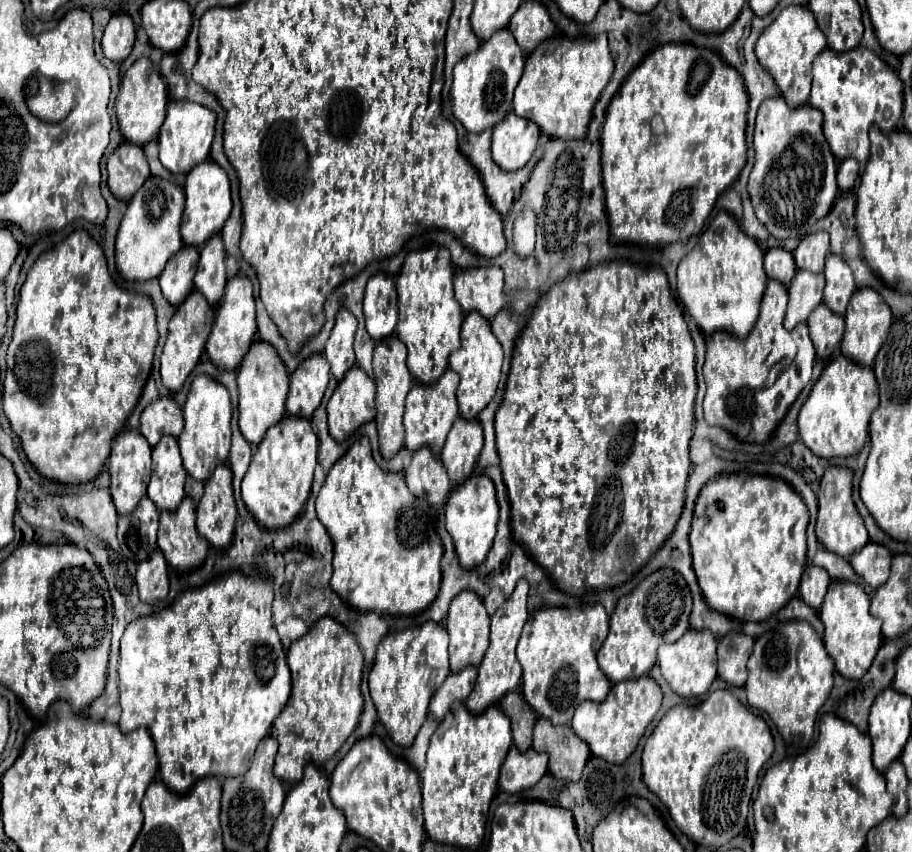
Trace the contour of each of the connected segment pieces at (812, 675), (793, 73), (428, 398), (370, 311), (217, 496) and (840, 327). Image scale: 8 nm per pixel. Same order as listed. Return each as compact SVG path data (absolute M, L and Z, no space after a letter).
M790 620L764 632L754 644L748 670L748 704L766 712L788 744L808 746L812 742L816 714L830 696L834 684L834 662L828 658L824 642L812 624Z
M786 6L780 16L762 32L762 36L756 42L756 58L764 70L774 78L776 86L780 88L782 96L786 98L788 106L802 106L810 98L810 66L812 60L820 50L826 48L824 32L818 30L816 18L812 18L812 12L808 6Z
M446 368L446 372L432 384L424 386L416 382L406 398L406 412L404 412L404 428L406 428L406 448L418 450L422 446L430 446L436 456L440 456L440 450L444 446L446 434L452 428L454 420L458 418L458 404L456 404L456 390L458 390L458 374L452 368Z
M374 274L366 284L364 294L364 316L366 330L374 340L386 338L396 328L398 302L396 284L388 274Z
M220 464L204 482L204 496L196 510L196 528L214 548L222 550L232 542L236 516L232 470Z
M820 304L816 306L816 310L812 310L808 318L808 326L810 326L810 336L818 356L830 358L844 334L844 318L828 310L828 306Z

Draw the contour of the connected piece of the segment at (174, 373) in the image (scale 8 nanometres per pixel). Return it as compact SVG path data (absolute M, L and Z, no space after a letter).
M194 290L176 308L176 312L170 320L170 326L168 326L168 338L166 338L164 352L162 352L162 384L170 392L178 392L182 388L182 384L186 382L188 374L198 364L198 360L202 356L202 350L204 350L204 344L206 344L206 338L210 334L212 320L214 320L214 310L198 290Z

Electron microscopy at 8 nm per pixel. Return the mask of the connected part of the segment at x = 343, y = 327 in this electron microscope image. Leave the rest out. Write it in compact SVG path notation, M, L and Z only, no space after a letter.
M340 308L340 312L336 314L336 324L324 348L324 356L328 358L336 380L342 380L344 374L356 364L354 350L352 350L354 336L356 336L356 324L358 324L356 318L346 308Z

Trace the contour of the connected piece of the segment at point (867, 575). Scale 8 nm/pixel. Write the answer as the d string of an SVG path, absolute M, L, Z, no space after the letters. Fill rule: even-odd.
M868 542L862 550L852 554L850 564L856 574L864 578L864 582L868 582L872 588L878 588L890 578L890 560L892 552L886 546Z

